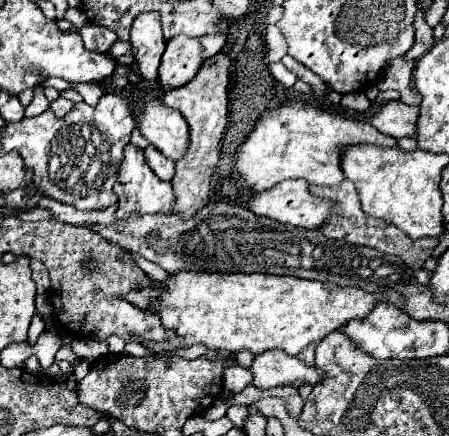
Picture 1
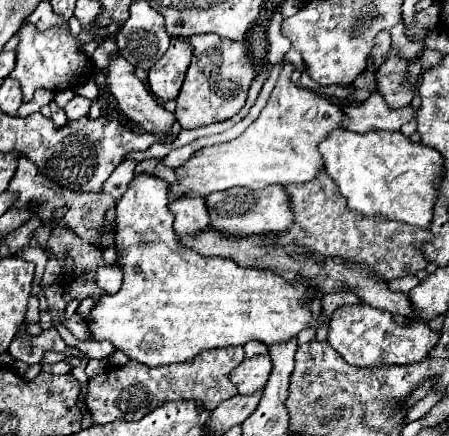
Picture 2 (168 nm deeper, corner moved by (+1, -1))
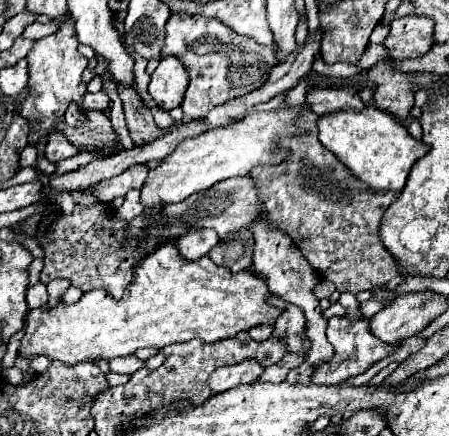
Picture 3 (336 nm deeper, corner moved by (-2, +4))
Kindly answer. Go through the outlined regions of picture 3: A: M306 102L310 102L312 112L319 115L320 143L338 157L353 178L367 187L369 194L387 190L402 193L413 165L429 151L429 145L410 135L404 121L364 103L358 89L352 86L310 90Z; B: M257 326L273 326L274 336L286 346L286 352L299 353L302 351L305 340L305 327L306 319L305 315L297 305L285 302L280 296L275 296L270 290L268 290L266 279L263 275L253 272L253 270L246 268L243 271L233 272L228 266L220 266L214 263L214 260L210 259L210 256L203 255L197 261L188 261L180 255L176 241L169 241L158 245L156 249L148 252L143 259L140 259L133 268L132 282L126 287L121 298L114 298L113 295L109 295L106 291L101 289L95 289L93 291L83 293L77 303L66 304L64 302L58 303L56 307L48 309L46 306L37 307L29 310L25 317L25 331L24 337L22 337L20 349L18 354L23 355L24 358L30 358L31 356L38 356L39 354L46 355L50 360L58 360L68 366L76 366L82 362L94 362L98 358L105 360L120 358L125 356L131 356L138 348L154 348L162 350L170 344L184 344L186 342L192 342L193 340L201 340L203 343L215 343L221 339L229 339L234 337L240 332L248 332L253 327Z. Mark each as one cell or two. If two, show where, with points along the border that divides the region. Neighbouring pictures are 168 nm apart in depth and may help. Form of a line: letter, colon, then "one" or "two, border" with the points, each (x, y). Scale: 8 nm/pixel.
A: two, border (367, 105), (361, 110), (342, 109), (335, 113), (319, 116)
B: two, border (274, 296), (268, 300), (280, 310), (280, 314), (273, 326)

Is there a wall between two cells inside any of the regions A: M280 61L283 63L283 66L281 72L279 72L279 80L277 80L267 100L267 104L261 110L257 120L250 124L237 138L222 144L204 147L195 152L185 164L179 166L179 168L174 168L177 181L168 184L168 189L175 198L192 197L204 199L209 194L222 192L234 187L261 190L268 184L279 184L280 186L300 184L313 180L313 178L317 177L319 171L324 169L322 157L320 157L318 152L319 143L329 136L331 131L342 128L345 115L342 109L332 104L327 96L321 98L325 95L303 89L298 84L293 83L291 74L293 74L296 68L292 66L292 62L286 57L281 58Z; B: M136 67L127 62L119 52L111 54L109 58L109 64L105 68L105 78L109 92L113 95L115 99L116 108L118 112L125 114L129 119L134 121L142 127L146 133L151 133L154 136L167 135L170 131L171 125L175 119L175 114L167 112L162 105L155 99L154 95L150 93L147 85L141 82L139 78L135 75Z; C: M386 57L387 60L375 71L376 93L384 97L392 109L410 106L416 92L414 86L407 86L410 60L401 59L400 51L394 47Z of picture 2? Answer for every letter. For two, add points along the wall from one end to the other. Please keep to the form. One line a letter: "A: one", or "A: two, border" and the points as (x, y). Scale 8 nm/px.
A: one
B: one
C: one

